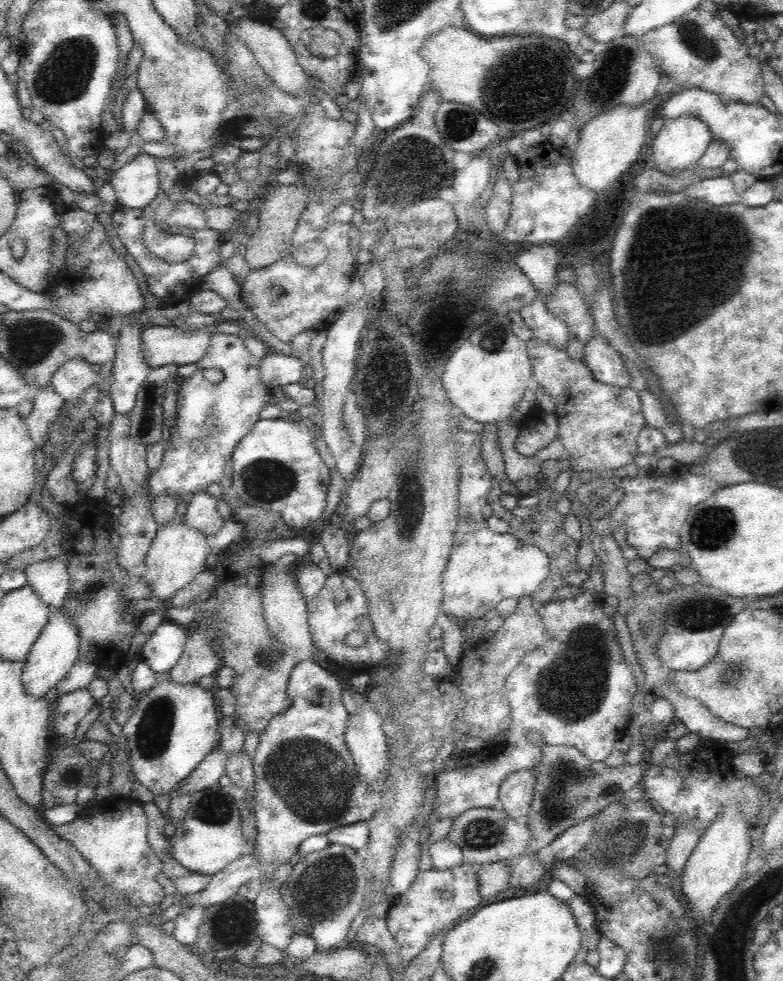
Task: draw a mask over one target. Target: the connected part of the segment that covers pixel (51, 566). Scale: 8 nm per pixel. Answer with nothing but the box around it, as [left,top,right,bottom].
[24,559,70,608]

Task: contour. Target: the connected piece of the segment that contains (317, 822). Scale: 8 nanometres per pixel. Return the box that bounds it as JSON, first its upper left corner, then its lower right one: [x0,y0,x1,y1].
[251,658,384,951]

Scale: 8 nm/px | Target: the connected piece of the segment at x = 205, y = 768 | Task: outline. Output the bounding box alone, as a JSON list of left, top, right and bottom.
[177,748,227,794]

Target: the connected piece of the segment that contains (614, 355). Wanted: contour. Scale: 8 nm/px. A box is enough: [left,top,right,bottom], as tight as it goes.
[584,334,630,387]

